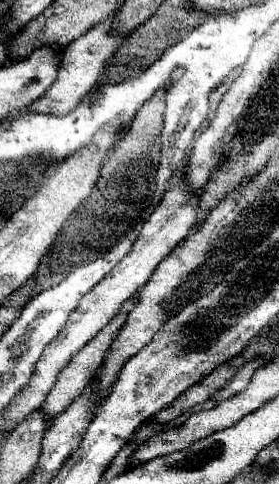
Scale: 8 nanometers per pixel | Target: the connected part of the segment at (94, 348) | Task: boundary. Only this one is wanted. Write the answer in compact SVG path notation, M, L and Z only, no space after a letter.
M134 298L126 300L126 302L122 304L122 310L112 318L112 322L110 322L102 332L98 332L96 338L90 340L80 352L76 352L74 358L70 360L70 364L58 374L58 380L56 380L54 388L50 390L50 394L46 396L46 400L44 400L44 404L42 404L42 410L46 410L46 414L50 414L50 418L56 418L58 414L62 414L62 412L74 402L74 398L80 398L80 396L86 392L86 388L92 384L98 368L102 366L102 360L104 360L104 356L106 356L106 350L110 348L110 342L112 342L114 334L122 328L122 324L124 324L128 312L132 310L132 306L134 306Z

